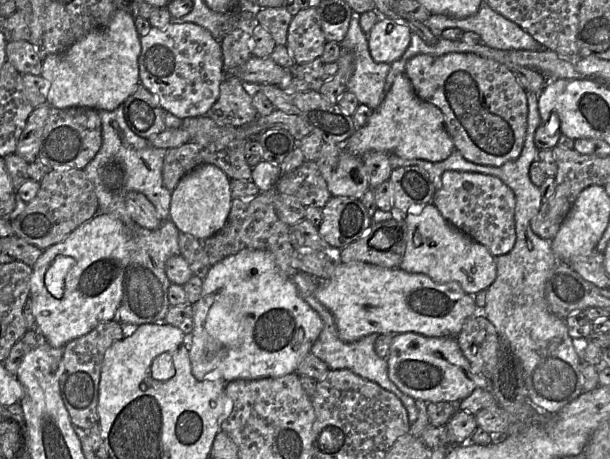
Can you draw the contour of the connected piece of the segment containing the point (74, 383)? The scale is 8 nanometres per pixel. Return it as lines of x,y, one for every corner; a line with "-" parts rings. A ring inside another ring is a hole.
110,320
98,324
87,334
71,340
64,346
63,372
59,379
59,387
72,425
86,430
98,422
97,403
104,355
112,344
122,338
121,324
117,320

